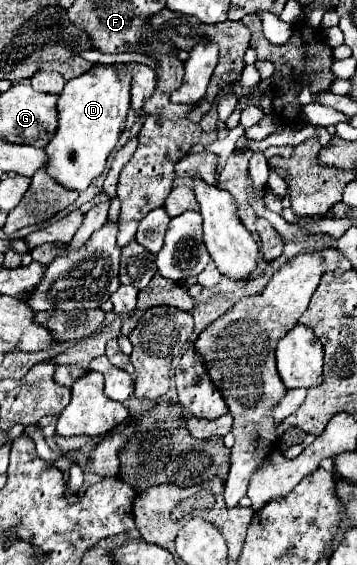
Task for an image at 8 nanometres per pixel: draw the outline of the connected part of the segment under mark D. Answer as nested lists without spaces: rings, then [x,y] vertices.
[[[93,66],[89,72],[69,80],[59,96],[57,102],[57,110],[59,110],[59,128],[57,134],[53,136],[53,140],[45,146],[49,162],[45,172],[49,176],[53,176],[61,186],[65,186],[67,190],[85,190],[105,168],[107,156],[113,152],[113,148],[117,146],[119,136],[125,130],[125,120],[127,120],[127,112],[131,108],[131,94],[129,94],[129,86],[131,86],[131,74],[125,74],[123,78],[117,76],[117,66]]]

